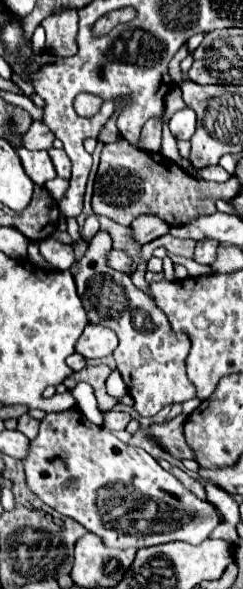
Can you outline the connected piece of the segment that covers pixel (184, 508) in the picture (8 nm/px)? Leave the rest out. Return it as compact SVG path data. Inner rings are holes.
M79 409L65 413L49 413L41 421L39 435L31 441L29 455L23 459L23 467L27 487L33 495L37 495L57 513L81 523L87 531L101 537L107 547L141 549L169 541L185 541L191 545L199 545L219 525L217 509L209 501L201 501L191 491L187 491L171 473L163 471L163 467L147 451L119 441L105 427L89 423ZM113 483L133 487L135 491L147 495L151 501L165 503L167 507L171 507L175 515L173 527L169 527L167 533L121 533L107 527L99 517L97 495L93 491L99 491L99 487Z

